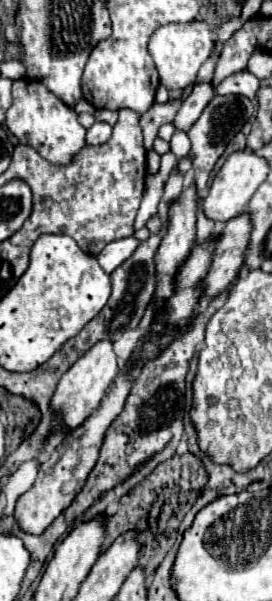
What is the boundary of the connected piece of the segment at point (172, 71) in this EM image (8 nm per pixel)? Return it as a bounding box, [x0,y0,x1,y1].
[149,21,213,89]

